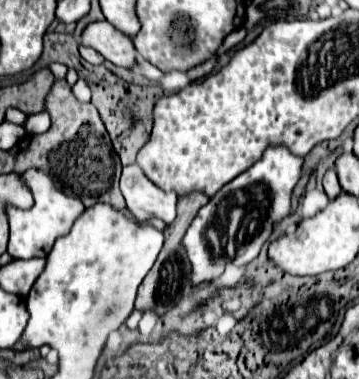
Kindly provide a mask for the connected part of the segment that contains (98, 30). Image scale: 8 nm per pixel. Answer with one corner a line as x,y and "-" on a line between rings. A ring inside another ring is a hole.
107,20
87,24
79,36
79,42
97,50
105,60
113,62
115,66
123,66
129,70
137,68
137,52
133,40
113,28

